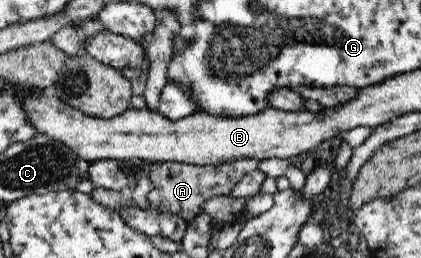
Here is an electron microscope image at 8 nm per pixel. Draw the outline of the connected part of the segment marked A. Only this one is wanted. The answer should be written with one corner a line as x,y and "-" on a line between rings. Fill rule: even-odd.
241,159
219,165
189,165
177,161
165,161
165,163
145,164
144,168
155,187
148,195
148,203
159,213
173,212
185,223
199,213
199,205
205,200
215,195
227,195
242,177
258,169
258,160

